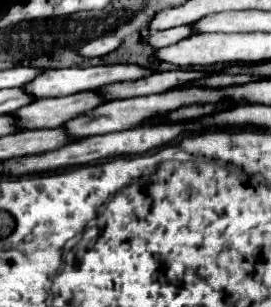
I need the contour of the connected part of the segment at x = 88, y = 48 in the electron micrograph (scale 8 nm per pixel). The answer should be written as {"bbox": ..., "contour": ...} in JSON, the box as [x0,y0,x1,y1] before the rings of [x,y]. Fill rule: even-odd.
{"bbox":[77,35,119,57],"contour":[[[105,35],[105,37],[97,37],[89,43],[85,43],[81,49],[77,49],[79,55],[83,57],[101,57],[101,55],[107,55],[111,51],[115,51],[119,47],[119,39],[113,37],[113,35]]]}

